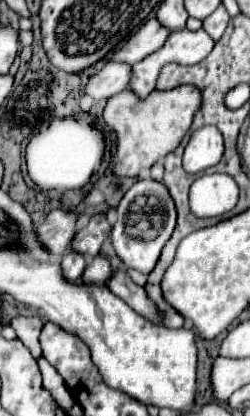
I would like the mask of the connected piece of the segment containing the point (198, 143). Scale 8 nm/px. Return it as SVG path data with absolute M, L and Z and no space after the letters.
M208 125L192 133L186 149L184 149L184 169L188 173L200 173L208 167L214 167L224 153L222 133Z

